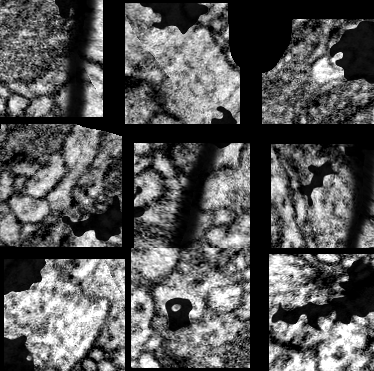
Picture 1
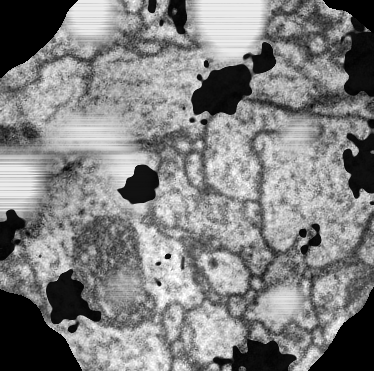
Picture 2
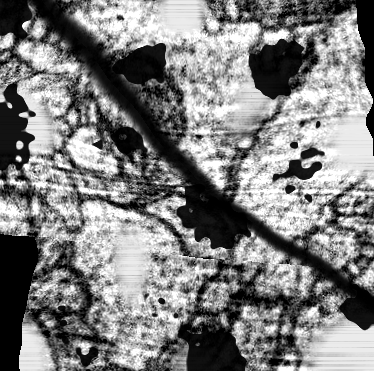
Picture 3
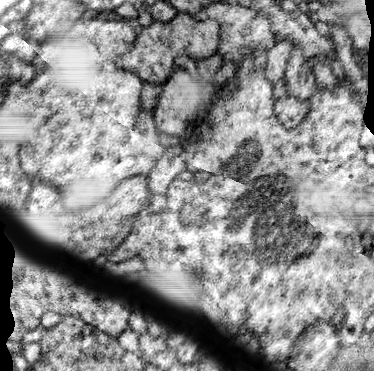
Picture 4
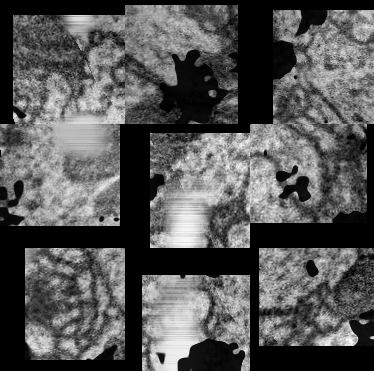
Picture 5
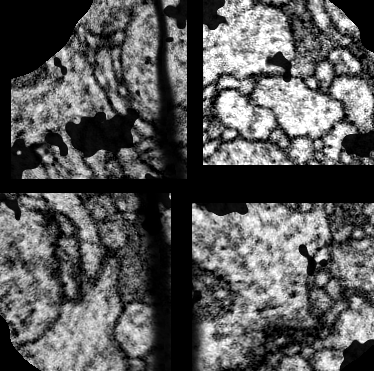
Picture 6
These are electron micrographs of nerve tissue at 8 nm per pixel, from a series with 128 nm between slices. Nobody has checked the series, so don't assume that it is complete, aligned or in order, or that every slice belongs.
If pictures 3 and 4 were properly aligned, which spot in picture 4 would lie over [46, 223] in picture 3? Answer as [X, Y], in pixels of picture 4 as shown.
[123, 31]

